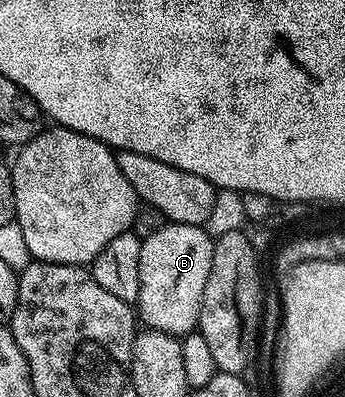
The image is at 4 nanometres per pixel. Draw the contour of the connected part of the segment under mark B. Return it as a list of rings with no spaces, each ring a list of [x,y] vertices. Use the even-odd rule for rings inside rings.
[[[166,223],[144,238],[139,251],[139,299],[135,309],[150,329],[170,333],[178,339],[194,332],[201,319],[203,287],[211,275],[214,238],[200,225]]]

